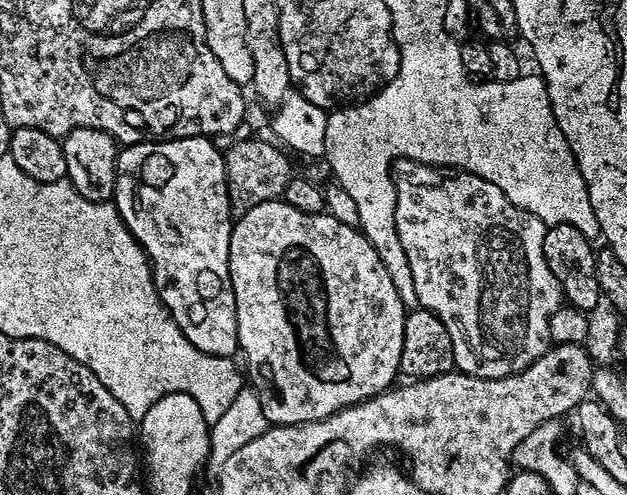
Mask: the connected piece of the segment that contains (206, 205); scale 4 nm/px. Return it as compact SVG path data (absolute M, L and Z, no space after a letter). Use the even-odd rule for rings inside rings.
M193 135L190 139L171 139L165 142L165 155L167 159L171 159L173 164L173 175L175 183L173 186L165 186L160 191L152 191L152 193L143 194L136 198L131 194L131 179L125 173L134 172L136 170L136 152L131 149L123 149L119 152L118 170L123 173L116 174L115 177L115 193L113 202L115 208L119 210L119 216L125 221L125 225L131 230L131 236L143 247L143 252L149 257L149 266L151 268L151 276L155 278L155 288L159 291L159 300L167 306L167 311L173 317L173 321L177 321L177 325L181 329L181 333L185 333L187 340L199 347L201 353L206 355L216 355L217 357L231 357L239 351L239 338L237 337L237 313L235 312L235 298L233 297L233 285L229 277L229 241L231 240L231 229L233 226L233 212L231 202L229 201L229 191L227 190L227 165L225 155L222 150L218 151L214 147L210 138Z

